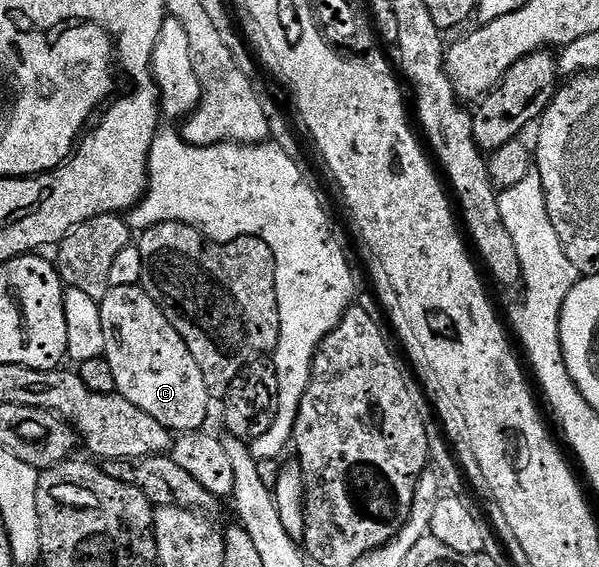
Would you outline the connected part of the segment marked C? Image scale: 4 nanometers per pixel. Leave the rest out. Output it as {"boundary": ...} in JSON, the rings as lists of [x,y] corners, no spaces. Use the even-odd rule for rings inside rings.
{"boundary":[[[139,284],[133,286],[111,287],[103,300],[98,301],[101,326],[104,328],[105,357],[113,370],[116,379],[115,392],[124,396],[133,406],[145,410],[149,418],[157,418],[161,426],[171,429],[172,433],[197,432],[204,427],[207,411],[211,408],[213,397],[207,391],[207,383],[201,374],[201,366],[189,354],[189,346],[177,334],[177,330],[169,322],[169,318],[149,298],[149,294]]]}

